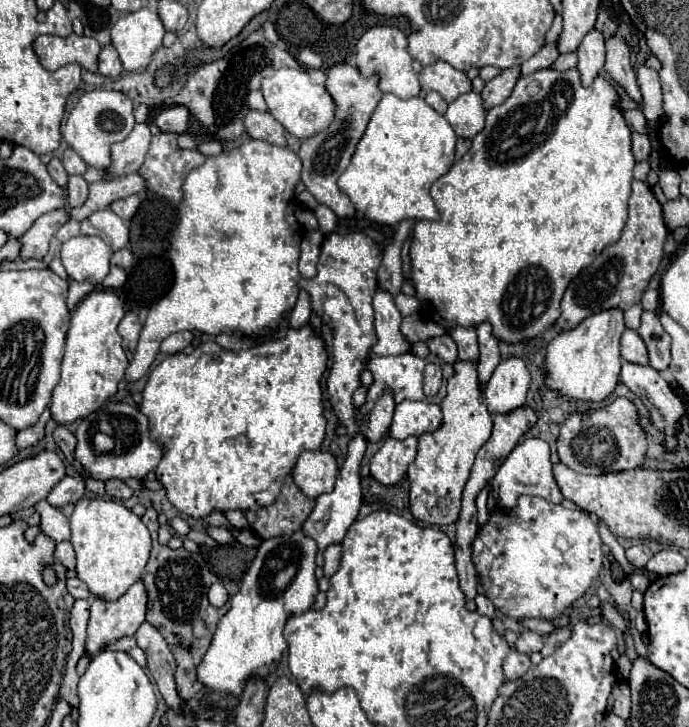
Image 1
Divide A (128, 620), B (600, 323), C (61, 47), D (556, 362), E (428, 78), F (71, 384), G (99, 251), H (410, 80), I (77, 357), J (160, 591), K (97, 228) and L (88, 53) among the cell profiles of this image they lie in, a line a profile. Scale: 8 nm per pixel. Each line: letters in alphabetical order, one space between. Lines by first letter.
A
B D
C L
E
F I
G
H
J
K

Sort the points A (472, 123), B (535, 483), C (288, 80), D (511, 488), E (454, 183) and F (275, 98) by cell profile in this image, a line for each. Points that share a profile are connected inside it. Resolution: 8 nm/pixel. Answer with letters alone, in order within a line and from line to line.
A
B D
C F
E

